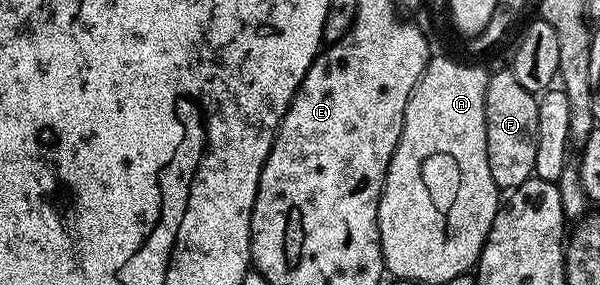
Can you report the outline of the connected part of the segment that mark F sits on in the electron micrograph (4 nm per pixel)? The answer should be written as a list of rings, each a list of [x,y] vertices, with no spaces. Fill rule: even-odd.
[[[513,69],[498,70],[486,79],[486,143],[488,144],[488,168],[492,168],[492,180],[499,191],[512,192],[524,180],[535,177],[537,150],[538,98],[520,80]]]

